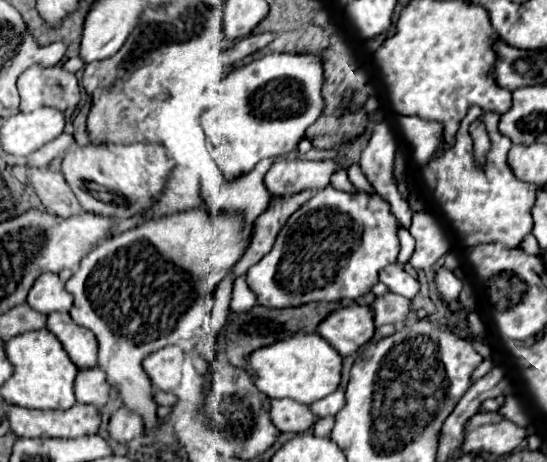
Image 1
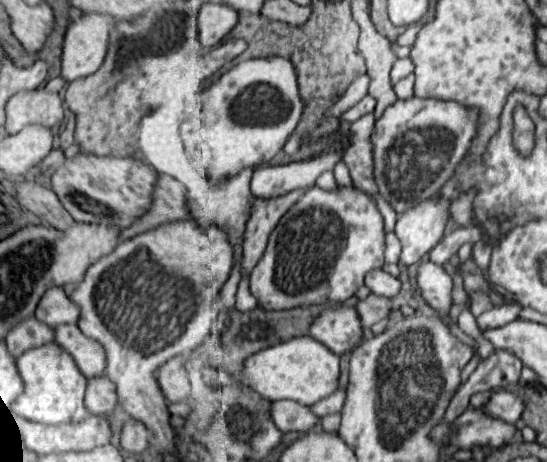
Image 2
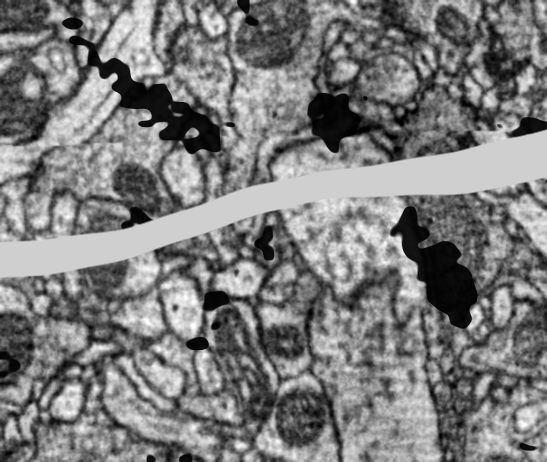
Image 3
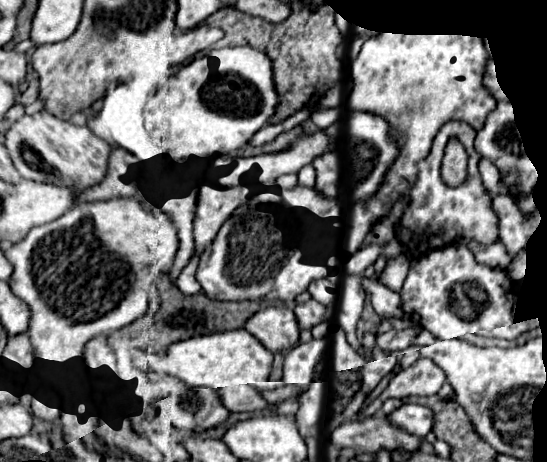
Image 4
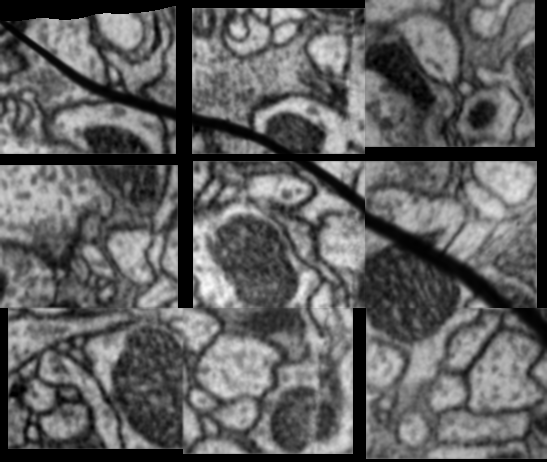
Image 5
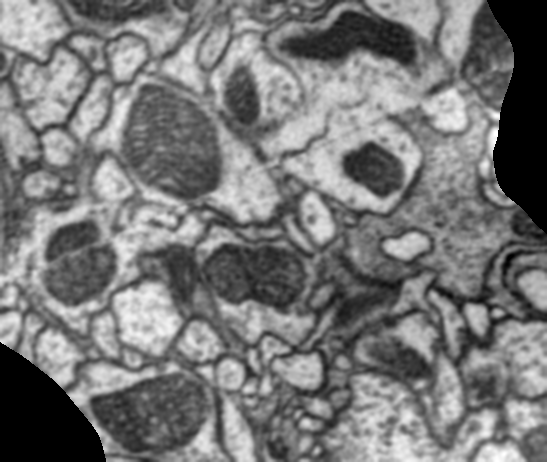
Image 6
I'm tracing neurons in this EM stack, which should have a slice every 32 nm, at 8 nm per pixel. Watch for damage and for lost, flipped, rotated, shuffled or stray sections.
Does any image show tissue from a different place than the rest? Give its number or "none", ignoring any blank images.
3

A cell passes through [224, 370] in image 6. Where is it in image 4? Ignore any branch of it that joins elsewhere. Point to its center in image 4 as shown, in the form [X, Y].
[313, 313]

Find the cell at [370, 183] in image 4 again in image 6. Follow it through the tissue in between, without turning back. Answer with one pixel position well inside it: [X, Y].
[411, 349]

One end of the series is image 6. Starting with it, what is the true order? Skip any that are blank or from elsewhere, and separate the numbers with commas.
6, 5, 1, 2, 4

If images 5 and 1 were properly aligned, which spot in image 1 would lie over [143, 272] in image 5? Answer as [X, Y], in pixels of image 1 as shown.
[416, 259]

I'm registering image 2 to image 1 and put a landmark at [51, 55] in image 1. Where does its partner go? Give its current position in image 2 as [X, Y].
[35, 75]

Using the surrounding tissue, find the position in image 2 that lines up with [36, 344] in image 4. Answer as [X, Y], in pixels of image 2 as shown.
[114, 379]

